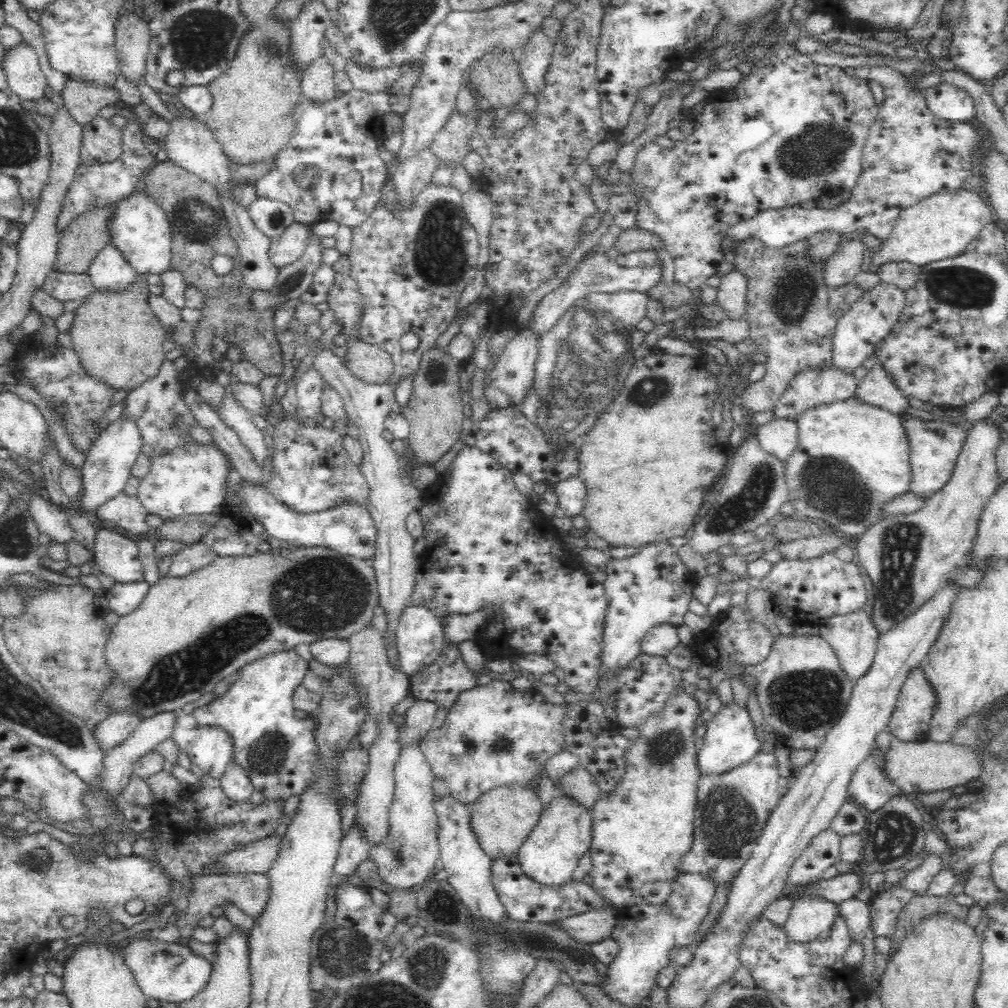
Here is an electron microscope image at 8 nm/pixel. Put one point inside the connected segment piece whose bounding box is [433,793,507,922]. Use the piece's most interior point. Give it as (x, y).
(469, 868)

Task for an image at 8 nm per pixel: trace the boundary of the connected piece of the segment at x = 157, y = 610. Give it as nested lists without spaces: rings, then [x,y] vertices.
[[[295,547],[295,551],[286,552],[285,549],[281,552],[277,552],[275,554],[268,554],[264,548],[262,548],[258,553],[253,554],[243,554],[243,556],[226,556],[226,557],[217,557],[211,564],[208,566],[200,568],[194,572],[190,572],[187,576],[182,577],[172,577],[168,576],[166,578],[162,578],[156,585],[152,585],[150,588],[150,592],[146,594],[146,598],[142,600],[142,603],[137,608],[138,610],[134,610],[134,612],[130,612],[130,614],[120,617],[118,623],[111,628],[112,634],[110,634],[110,639],[107,640],[106,648],[105,648],[105,661],[111,666],[111,669],[117,674],[117,679],[114,681],[114,684],[108,685],[106,688],[106,692],[104,692],[104,701],[110,705],[111,709],[114,711],[116,708],[131,708],[131,710],[135,710],[140,716],[143,718],[148,718],[150,716],[154,716],[159,712],[166,711],[174,711],[177,709],[181,709],[184,705],[189,703],[194,703],[200,696],[206,695],[207,693],[212,694],[215,690],[216,684],[220,683],[224,678],[228,678],[230,676],[234,676],[234,674],[244,666],[244,664],[248,664],[248,662],[252,660],[256,660],[256,658],[260,658],[266,654],[270,654],[272,652],[280,652],[284,650],[294,649],[294,646],[298,646],[298,644],[310,644],[316,642],[317,640],[322,639],[348,639],[351,635],[355,633],[361,632],[364,628],[368,628],[370,625],[372,618],[376,616],[380,612],[379,605],[379,591],[377,590],[377,579],[374,568],[372,564],[368,561],[360,560],[355,558],[354,556],[349,555],[340,555],[338,552],[334,550],[330,550],[328,548],[323,547]]]

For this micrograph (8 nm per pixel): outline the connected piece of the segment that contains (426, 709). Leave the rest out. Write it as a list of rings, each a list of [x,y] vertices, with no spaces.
[[[418,699],[403,716],[404,723],[400,725],[400,744],[419,742],[432,729],[432,722],[436,716],[438,706],[431,701]]]

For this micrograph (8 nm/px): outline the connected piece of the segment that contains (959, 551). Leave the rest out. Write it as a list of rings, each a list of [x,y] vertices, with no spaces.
[[[991,413],[988,418],[992,421],[980,419],[966,431],[966,438],[958,452],[950,480],[926,499],[920,510],[909,515],[882,517],[876,524],[867,528],[866,532],[852,540],[854,552],[858,554],[857,562],[866,569],[872,581],[874,604],[871,620],[880,635],[917,612],[918,608],[941,588],[950,571],[960,565],[967,565],[966,554],[971,553],[974,548],[972,544],[977,538],[982,511],[1002,481],[995,463],[995,451],[1004,439],[1001,435],[1004,430],[1000,425],[1002,421],[994,414]]]

